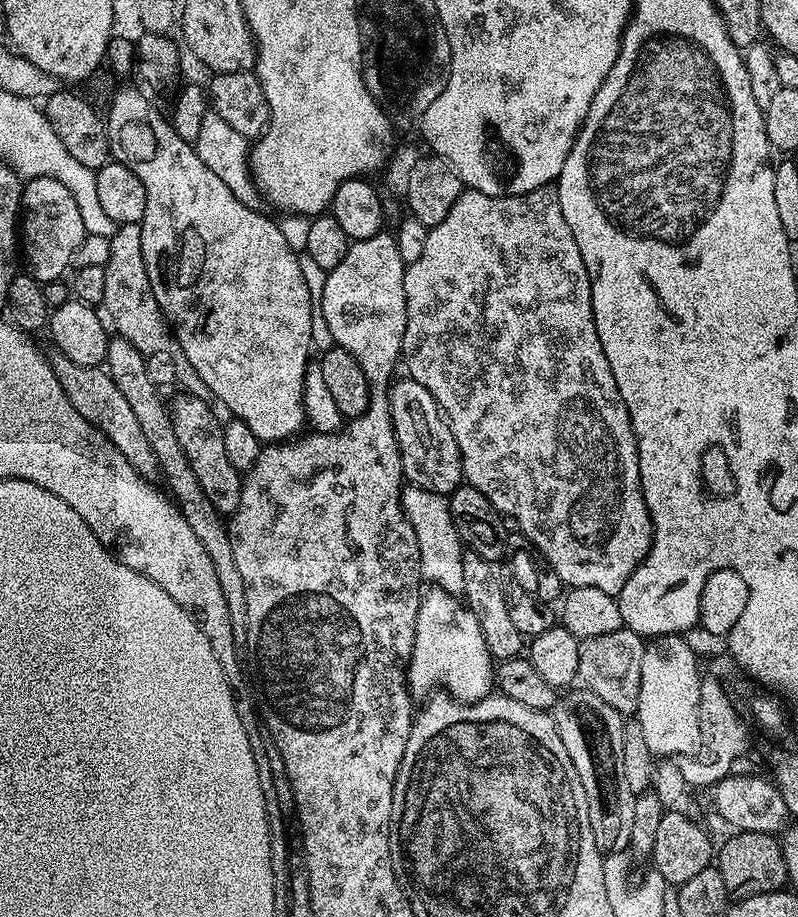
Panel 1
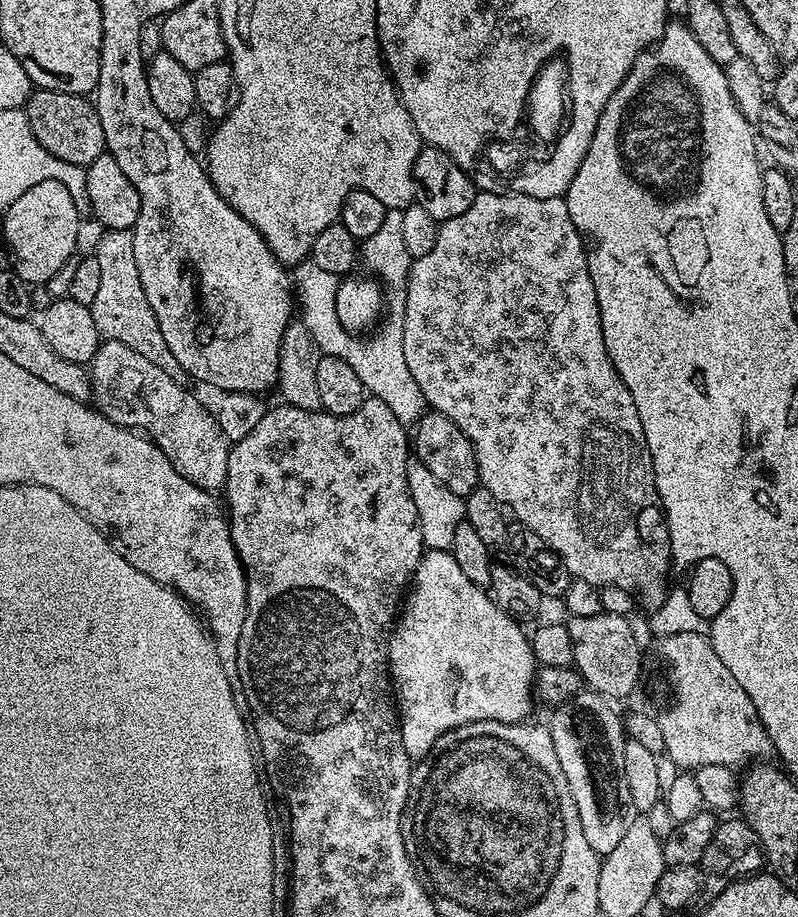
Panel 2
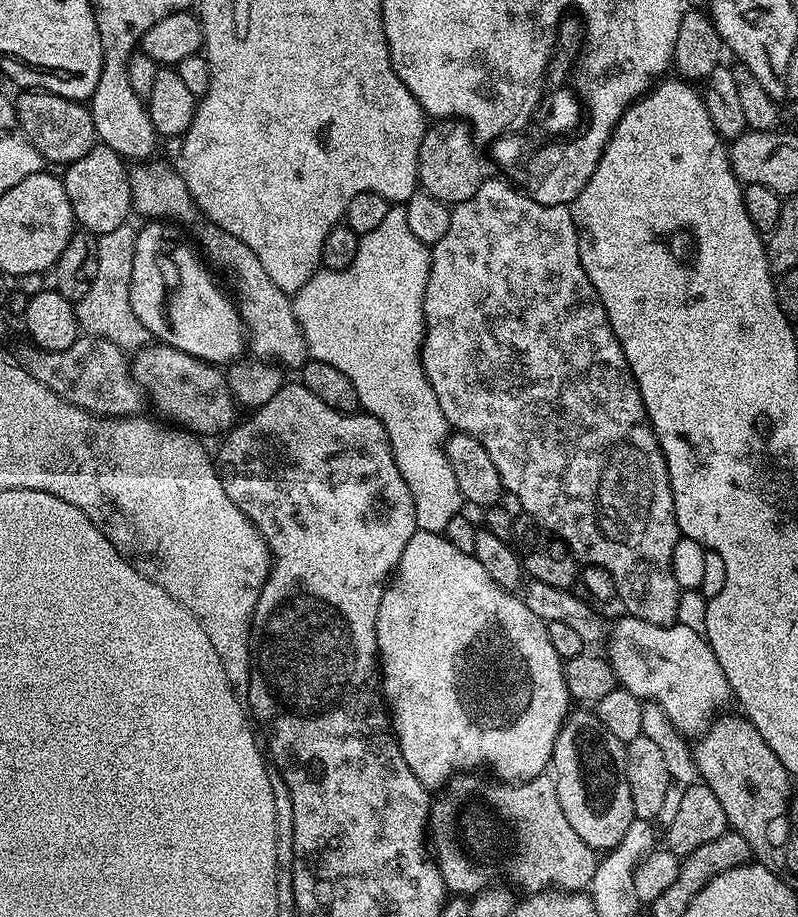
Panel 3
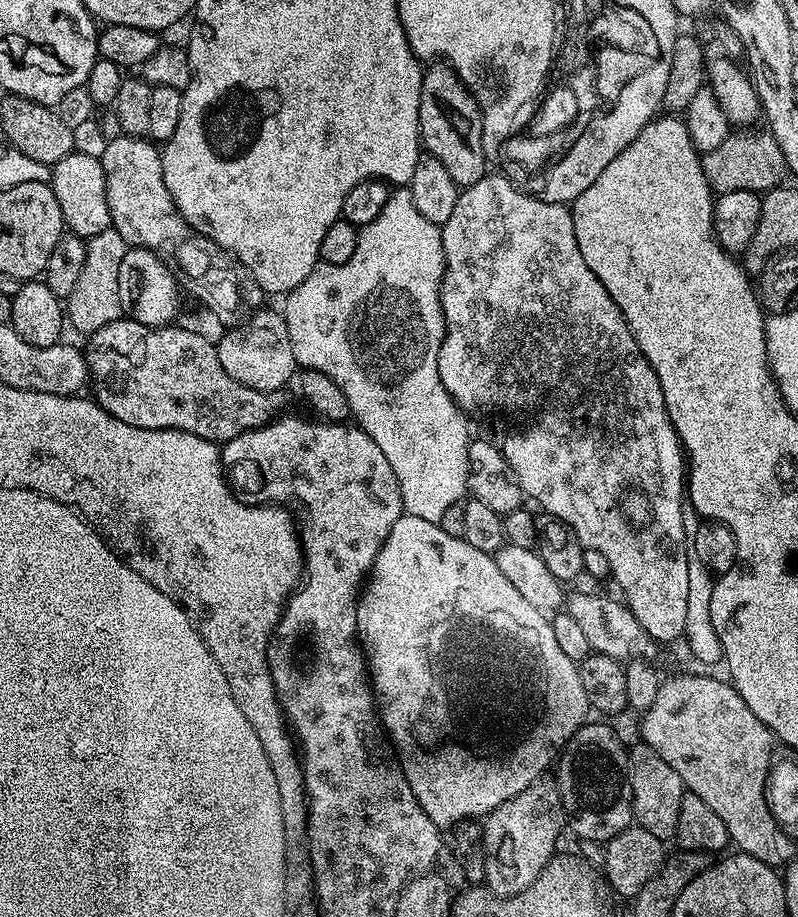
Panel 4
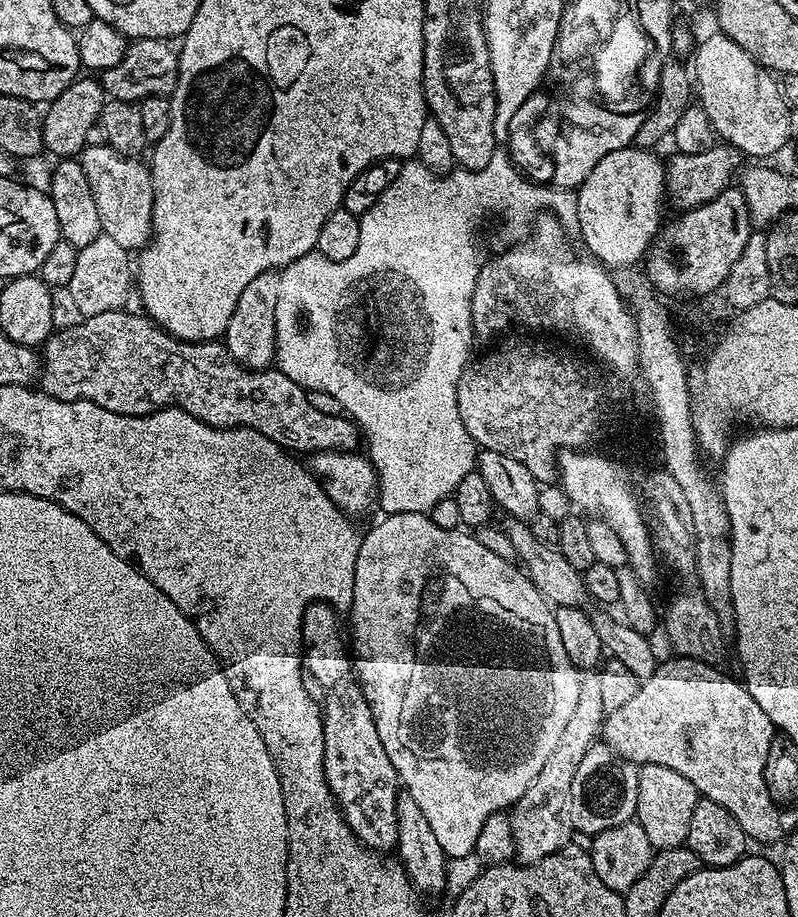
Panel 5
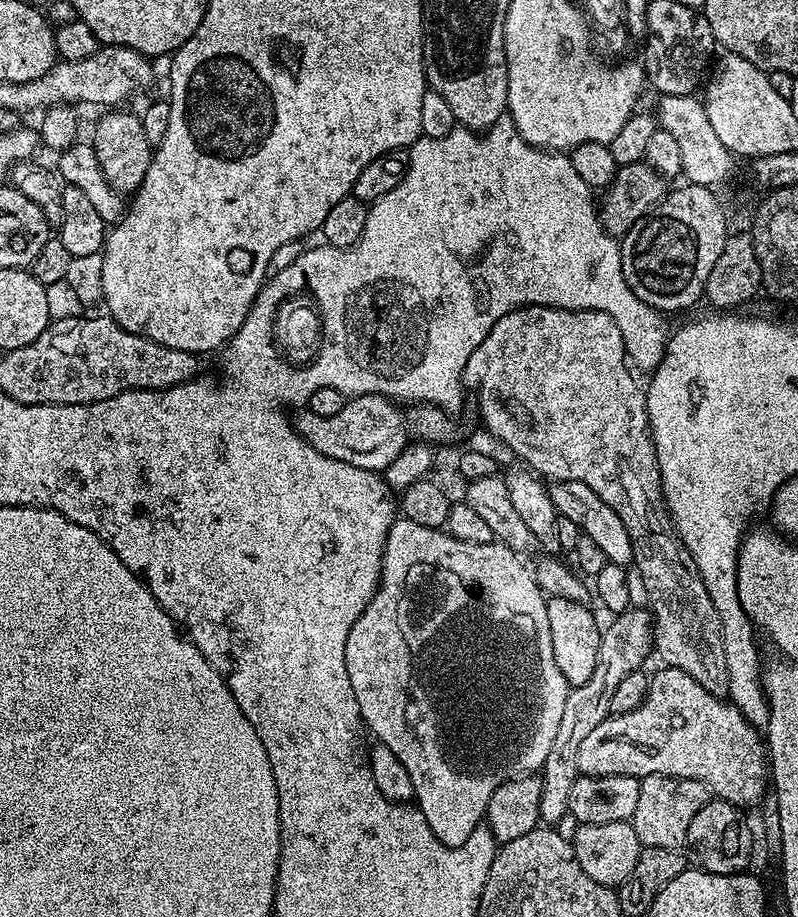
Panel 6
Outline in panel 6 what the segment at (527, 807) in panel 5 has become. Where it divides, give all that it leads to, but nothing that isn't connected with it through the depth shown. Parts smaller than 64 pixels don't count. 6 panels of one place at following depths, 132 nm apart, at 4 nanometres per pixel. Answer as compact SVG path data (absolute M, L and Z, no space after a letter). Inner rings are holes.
M631 607L617 613L608 626L601 631L598 646L598 657L594 673L586 683L577 684L568 691L565 708L562 709L561 723L557 735L550 746L550 754L546 754L546 762L542 769L540 819L545 825L559 825L563 816L569 815L568 799L578 775L578 749L582 741L602 721L611 715L609 710L611 695L616 685L632 672L639 671L654 641L652 639L652 615L645 607Z

